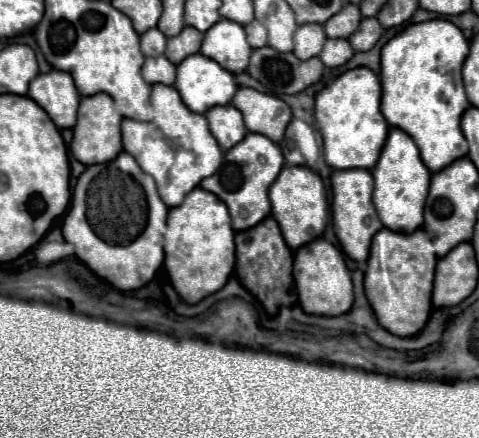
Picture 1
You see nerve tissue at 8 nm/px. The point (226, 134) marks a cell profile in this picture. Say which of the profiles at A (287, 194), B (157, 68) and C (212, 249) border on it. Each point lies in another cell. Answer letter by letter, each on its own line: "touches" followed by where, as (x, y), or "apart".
A: apart
B: apart
C: apart

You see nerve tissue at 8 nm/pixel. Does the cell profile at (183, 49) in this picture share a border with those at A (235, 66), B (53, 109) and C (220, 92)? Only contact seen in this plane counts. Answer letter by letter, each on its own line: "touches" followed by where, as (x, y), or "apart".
A: touches (201, 42)
B: apart
C: touches (187, 56)

